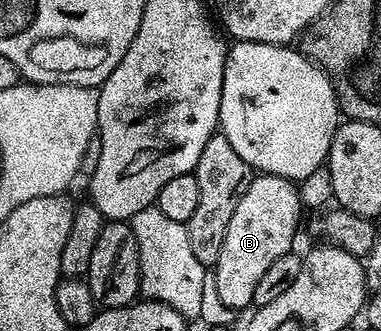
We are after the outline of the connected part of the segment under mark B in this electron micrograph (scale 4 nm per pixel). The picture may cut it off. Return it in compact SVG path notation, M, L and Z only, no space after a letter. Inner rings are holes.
M253 175L250 190L242 194L242 202L234 209L226 238L222 242L222 254L214 266L216 272L216 296L228 308L252 308L254 289L262 273L282 254L293 251L296 227L300 224L300 189L295 183L281 176Z

